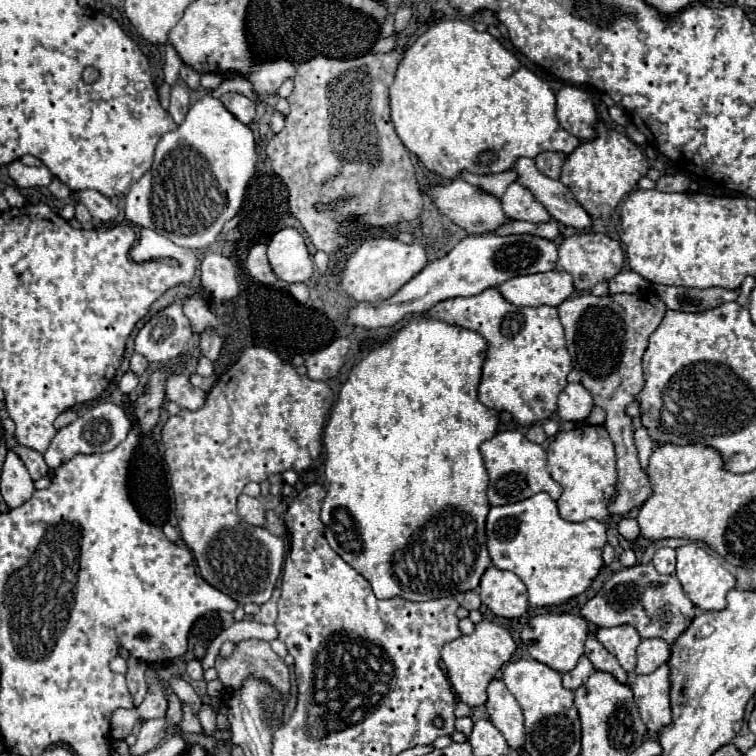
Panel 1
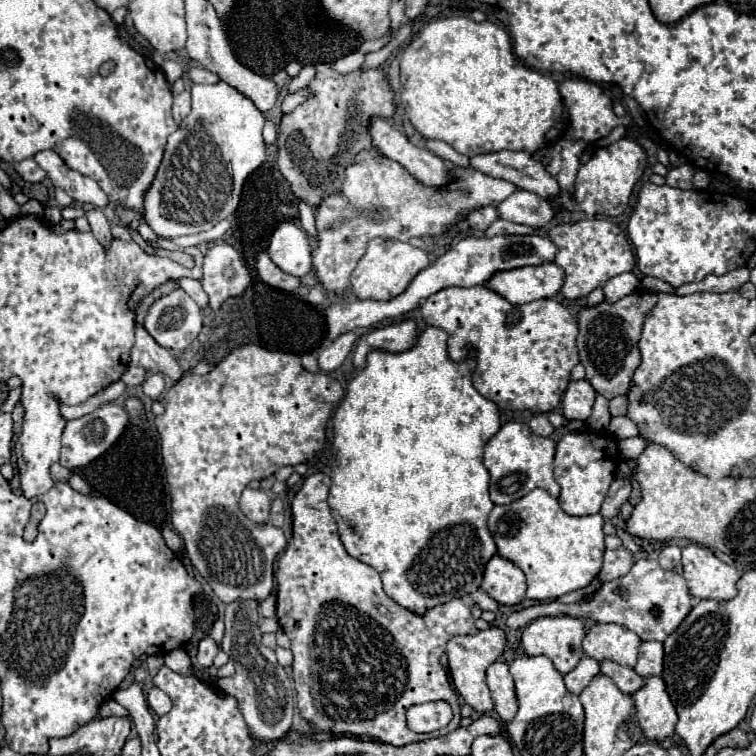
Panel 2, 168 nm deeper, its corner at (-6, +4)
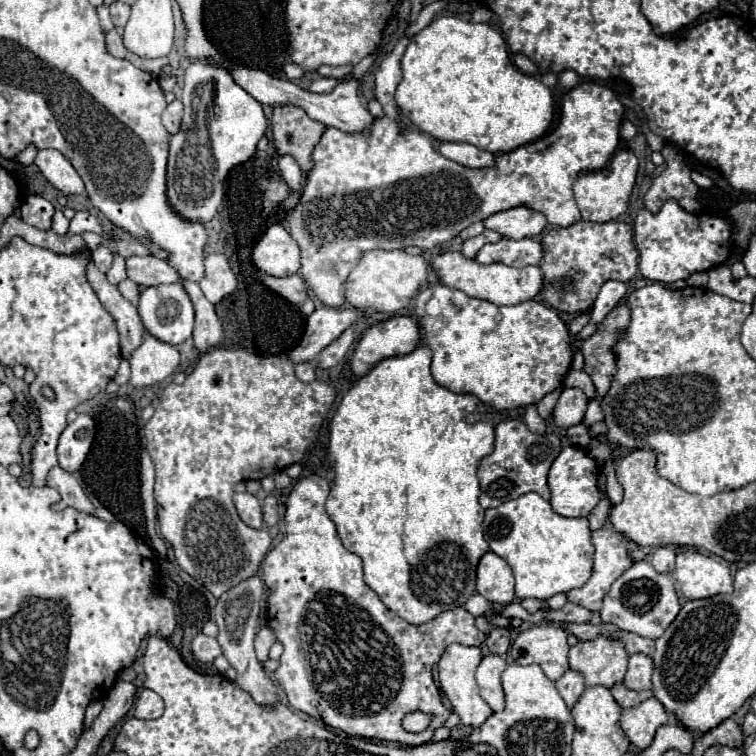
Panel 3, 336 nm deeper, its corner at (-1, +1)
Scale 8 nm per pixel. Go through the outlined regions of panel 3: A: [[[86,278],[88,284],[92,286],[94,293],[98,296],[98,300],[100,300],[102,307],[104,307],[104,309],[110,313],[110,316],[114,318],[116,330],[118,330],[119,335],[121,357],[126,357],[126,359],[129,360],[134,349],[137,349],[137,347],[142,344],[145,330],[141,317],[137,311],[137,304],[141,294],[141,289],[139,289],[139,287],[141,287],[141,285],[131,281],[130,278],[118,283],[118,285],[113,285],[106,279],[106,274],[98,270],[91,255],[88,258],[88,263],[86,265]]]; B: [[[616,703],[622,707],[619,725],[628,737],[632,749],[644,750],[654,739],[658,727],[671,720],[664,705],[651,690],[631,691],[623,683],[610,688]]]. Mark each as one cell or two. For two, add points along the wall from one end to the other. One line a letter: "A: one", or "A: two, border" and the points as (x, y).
A: two, border (117, 285), (117, 290), (136, 306)
B: two, border (652, 696), (642, 700), (633, 707), (623, 710)

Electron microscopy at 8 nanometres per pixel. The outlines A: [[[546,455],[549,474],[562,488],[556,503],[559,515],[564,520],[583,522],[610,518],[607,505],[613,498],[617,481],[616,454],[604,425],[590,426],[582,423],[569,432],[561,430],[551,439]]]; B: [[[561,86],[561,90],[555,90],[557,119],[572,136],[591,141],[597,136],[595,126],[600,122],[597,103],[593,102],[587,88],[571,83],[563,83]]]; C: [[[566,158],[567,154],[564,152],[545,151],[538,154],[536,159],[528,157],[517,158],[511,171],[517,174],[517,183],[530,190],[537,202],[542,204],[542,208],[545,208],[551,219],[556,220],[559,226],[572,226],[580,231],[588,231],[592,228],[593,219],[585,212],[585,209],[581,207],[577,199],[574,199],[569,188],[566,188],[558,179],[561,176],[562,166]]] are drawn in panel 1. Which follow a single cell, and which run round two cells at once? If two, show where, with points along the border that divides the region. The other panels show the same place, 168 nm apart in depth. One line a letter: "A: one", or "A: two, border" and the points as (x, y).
A: one
B: one
C: two, border (536, 159), (535, 165), (543, 173), (558, 179)

